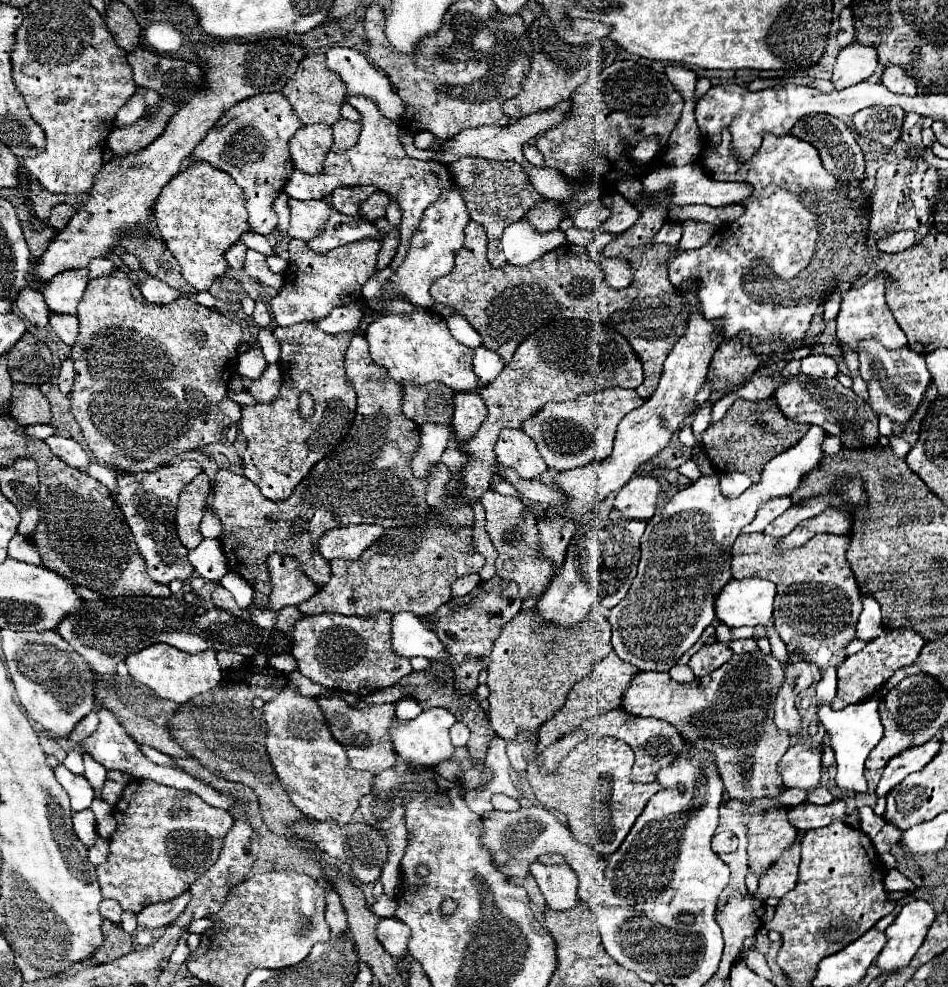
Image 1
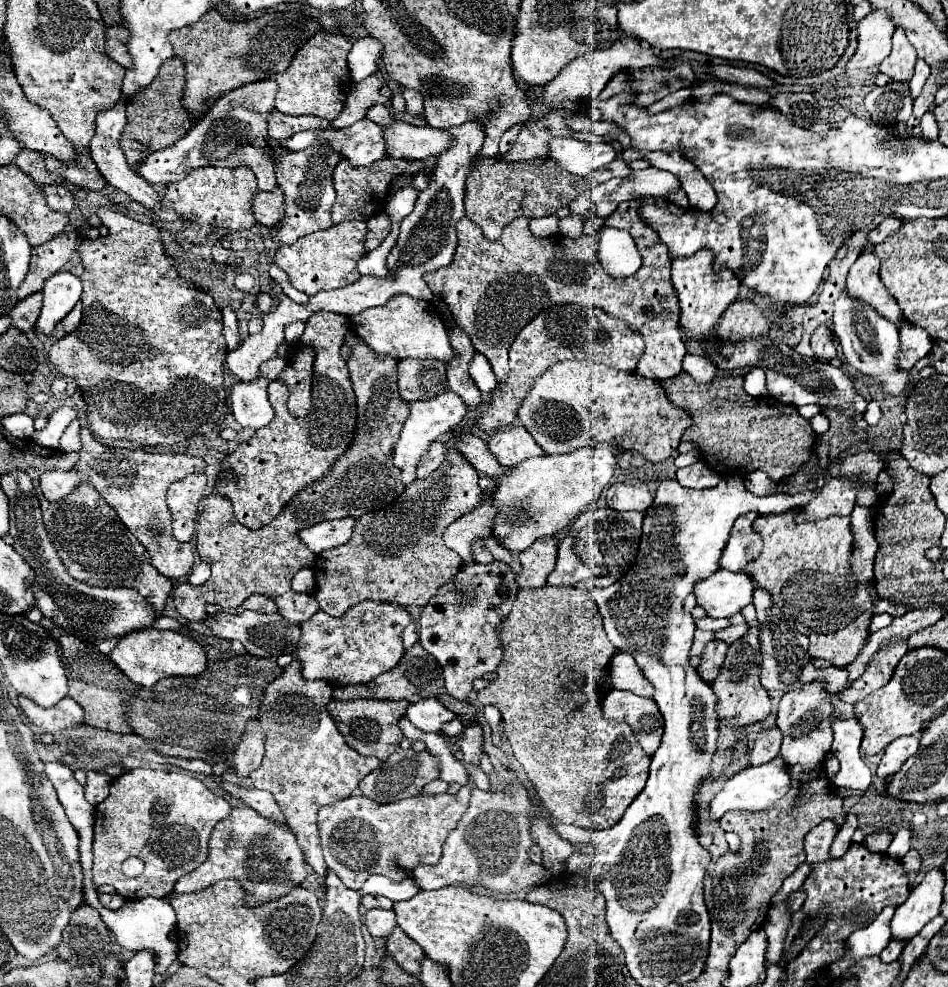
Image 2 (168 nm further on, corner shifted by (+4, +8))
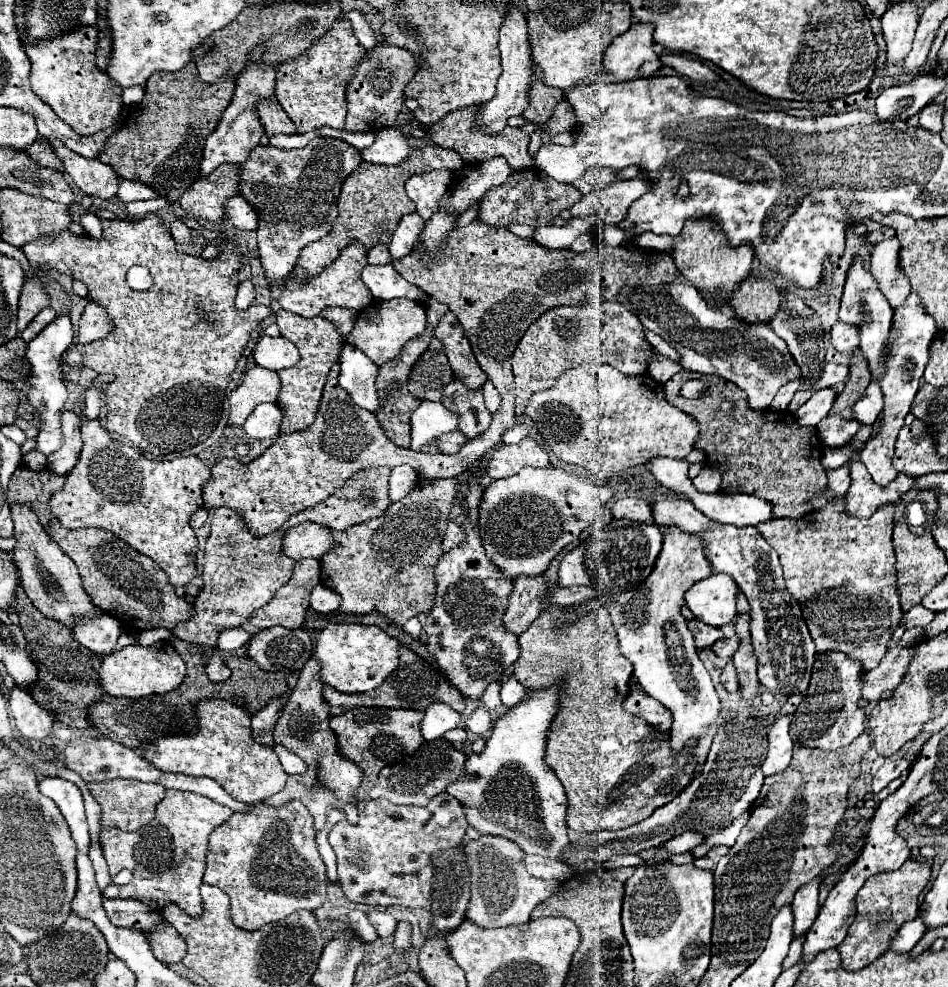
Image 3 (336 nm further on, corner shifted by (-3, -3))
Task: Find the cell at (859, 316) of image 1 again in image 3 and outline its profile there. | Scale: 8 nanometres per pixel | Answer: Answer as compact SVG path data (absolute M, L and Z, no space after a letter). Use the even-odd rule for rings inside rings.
M894 236L874 246L870 260L870 272L878 280L880 290L888 298L892 308L898 308L910 294L910 280L902 274L902 268L898 266L898 250L898 238Z

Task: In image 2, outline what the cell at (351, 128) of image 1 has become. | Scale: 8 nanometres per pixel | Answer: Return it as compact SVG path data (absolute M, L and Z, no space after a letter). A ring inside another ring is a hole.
M370 75L361 83L351 87L343 111L335 121L331 121L331 125L335 129L353 125L365 117L369 107L376 104L385 105L389 99L391 99L391 89L386 84L382 84L375 75Z

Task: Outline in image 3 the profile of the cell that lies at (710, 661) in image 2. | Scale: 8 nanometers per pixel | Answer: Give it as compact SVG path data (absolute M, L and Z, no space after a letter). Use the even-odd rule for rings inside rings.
M728 662L726 664L726 668L722 670L722 684L724 684L724 688L728 690L728 692L736 692L738 688L740 688L740 684L738 684L738 678L736 678L736 668L734 668L734 664L732 662Z

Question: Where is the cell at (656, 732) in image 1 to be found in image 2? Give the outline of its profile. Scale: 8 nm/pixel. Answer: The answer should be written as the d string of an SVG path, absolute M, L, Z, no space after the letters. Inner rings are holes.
M611 689L603 699L603 717L615 721L627 721L635 731L635 739L643 751L653 757L663 737L663 717L653 699L631 695L629 691Z

